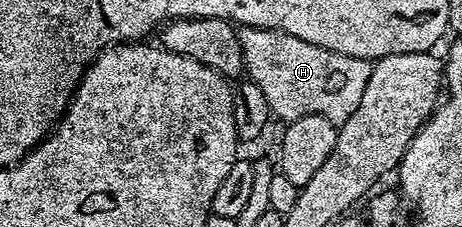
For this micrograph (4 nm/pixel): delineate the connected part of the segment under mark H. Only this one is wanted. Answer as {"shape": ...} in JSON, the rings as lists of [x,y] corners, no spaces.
{"shape":[[[242,27],[238,29],[238,42],[245,76],[264,91],[271,114],[282,123],[318,115],[336,126],[343,125],[356,111],[364,87],[368,87],[371,62],[304,43],[278,29]]]}

